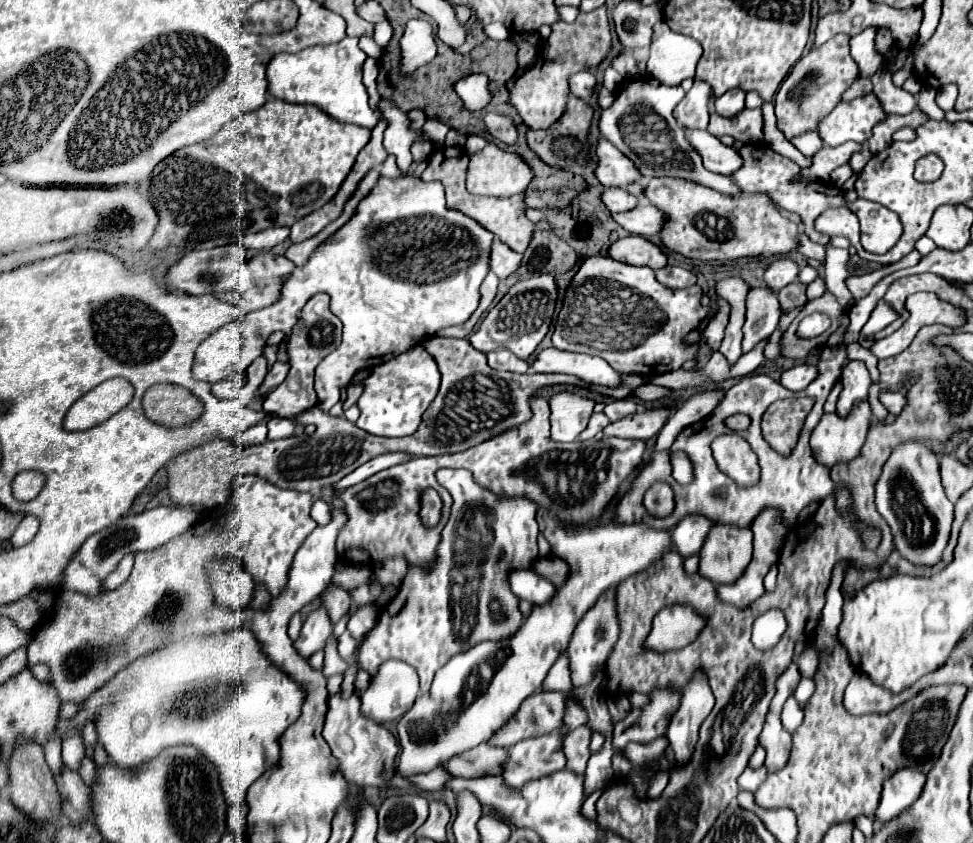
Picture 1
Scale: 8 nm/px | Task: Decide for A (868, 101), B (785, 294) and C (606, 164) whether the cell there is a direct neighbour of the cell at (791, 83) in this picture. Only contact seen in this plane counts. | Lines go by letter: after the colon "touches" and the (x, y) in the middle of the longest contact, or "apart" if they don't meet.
A: touches (827, 115)
B: apart
C: apart

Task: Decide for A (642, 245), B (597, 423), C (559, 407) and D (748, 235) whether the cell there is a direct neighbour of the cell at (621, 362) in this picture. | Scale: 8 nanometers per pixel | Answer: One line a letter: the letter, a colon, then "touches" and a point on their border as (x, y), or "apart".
A: touches (618, 260)
B: apart
C: apart
D: apart

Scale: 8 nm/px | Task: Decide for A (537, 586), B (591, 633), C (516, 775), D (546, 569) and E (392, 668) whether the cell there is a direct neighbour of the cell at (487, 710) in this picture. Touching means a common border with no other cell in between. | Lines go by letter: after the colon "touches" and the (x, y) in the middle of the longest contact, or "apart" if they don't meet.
A: touches (549, 601)
B: touches (584, 614)
C: apart
D: touches (568, 565)
E: touches (408, 710)

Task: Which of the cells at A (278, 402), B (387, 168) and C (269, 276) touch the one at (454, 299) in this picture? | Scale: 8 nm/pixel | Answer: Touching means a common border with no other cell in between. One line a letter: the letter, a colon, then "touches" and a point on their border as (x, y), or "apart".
A: touches (333, 349)
B: touches (392, 178)
C: touches (279, 297)

